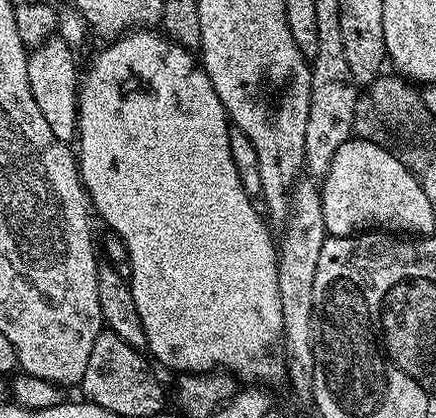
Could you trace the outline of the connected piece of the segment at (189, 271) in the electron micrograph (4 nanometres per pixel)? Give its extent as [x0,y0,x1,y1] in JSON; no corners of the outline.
[75,29,287,385]

